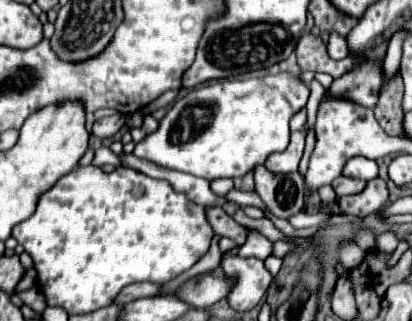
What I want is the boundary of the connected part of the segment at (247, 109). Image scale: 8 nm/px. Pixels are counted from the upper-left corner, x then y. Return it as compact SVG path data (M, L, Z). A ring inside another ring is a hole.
M286 72L276 76L257 76L240 74L211 83L204 88L194 88L186 96L178 98L168 114L160 120L158 130L148 134L142 142L136 144L134 156L152 160L160 166L188 172L206 180L214 178L238 178L250 172L256 164L264 164L266 158L274 152L280 152L288 146L290 140L290 118L300 112L310 96L310 88L296 76Z

